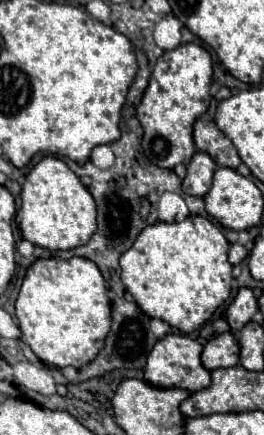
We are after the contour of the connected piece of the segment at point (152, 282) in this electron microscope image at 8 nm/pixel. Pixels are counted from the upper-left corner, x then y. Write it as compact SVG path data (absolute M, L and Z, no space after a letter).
M188 215L180 223L154 223L142 229L134 245L120 257L120 277L148 317L158 317L182 333L192 333L230 297L232 265L226 259L228 249L230 243L222 231L206 217Z

